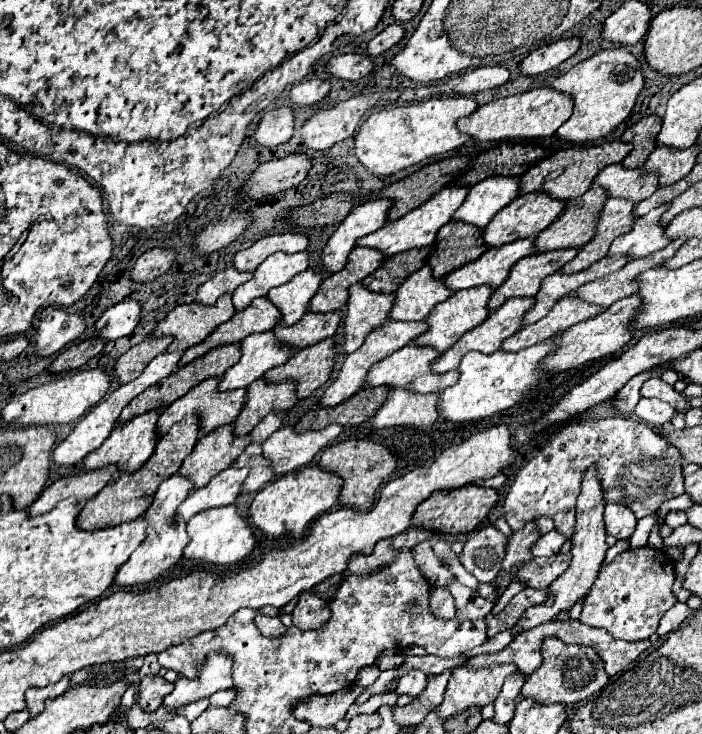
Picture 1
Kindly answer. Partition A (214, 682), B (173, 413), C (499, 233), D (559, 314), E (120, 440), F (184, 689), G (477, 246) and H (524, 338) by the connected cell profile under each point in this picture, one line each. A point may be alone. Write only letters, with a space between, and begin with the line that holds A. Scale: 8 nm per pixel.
A F
B
C
D H
E
G

